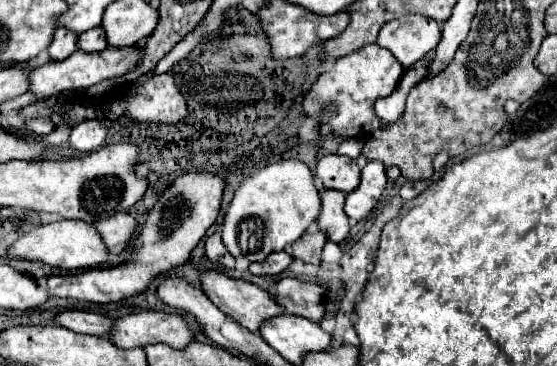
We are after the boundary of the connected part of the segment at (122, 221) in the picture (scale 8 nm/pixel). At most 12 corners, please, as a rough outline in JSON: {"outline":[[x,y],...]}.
{"outline":[[121,212],[95,222],[111,254],[129,248],[137,220]]}

